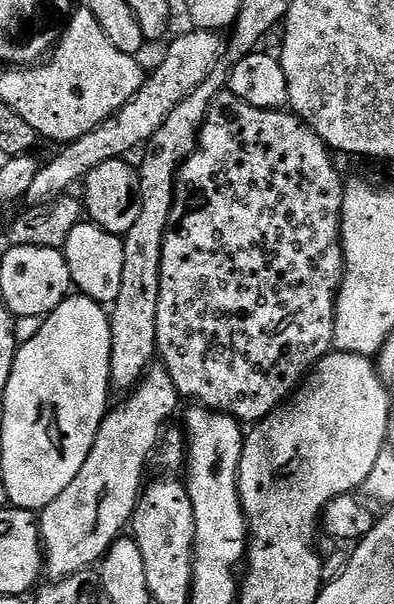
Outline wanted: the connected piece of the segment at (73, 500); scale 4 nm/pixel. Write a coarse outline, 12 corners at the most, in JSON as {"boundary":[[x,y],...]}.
{"boundary":[[154,366],[41,509],[44,572],[93,569],[127,531],[180,405]]}

